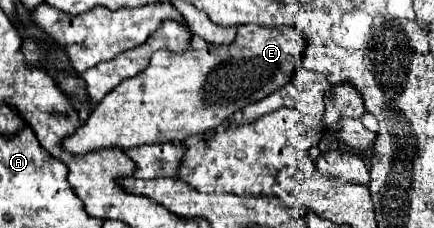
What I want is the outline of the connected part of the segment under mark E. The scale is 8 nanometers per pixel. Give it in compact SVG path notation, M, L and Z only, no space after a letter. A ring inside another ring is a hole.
M242 25L238 29L238 37L234 39L234 43L230 45L212 45L212 43L206 43L204 47L194 47L194 49L188 49L188 51L182 51L182 53L172 53L168 49L160 49L152 55L152 61L150 65L146 67L146 71L142 71L140 75L132 77L132 79L126 79L122 81L118 87L114 87L108 95L104 95L104 99L100 103L94 105L94 109L90 111L88 119L76 129L74 135L68 135L62 145L66 147L66 151L70 153L76 153L76 155L86 155L86 153L92 153L92 151L100 151L100 149L110 149L110 147L116 147L116 149L122 149L122 151L128 151L132 147L140 147L140 145L154 145L154 143L182 143L194 135L204 135L204 133L212 133L216 127L224 125L230 117L234 117L236 113L240 113L246 105L254 103L254 101L260 101L264 97L268 97L270 93L278 91L280 87L286 87L290 81L292 81L292 75L302 67L302 53L304 53L304 35L298 31L298 29L292 29L292 27L282 27L280 31L278 29L266 29L266 27L260 27L260 25Z

